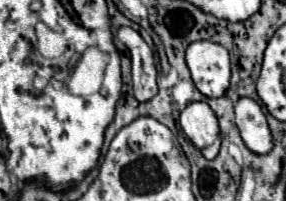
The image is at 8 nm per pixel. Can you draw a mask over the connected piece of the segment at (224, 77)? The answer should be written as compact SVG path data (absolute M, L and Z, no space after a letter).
M199 41L191 43L185 51L185 61L191 71L195 87L205 97L221 97L231 79L229 51L217 43Z

